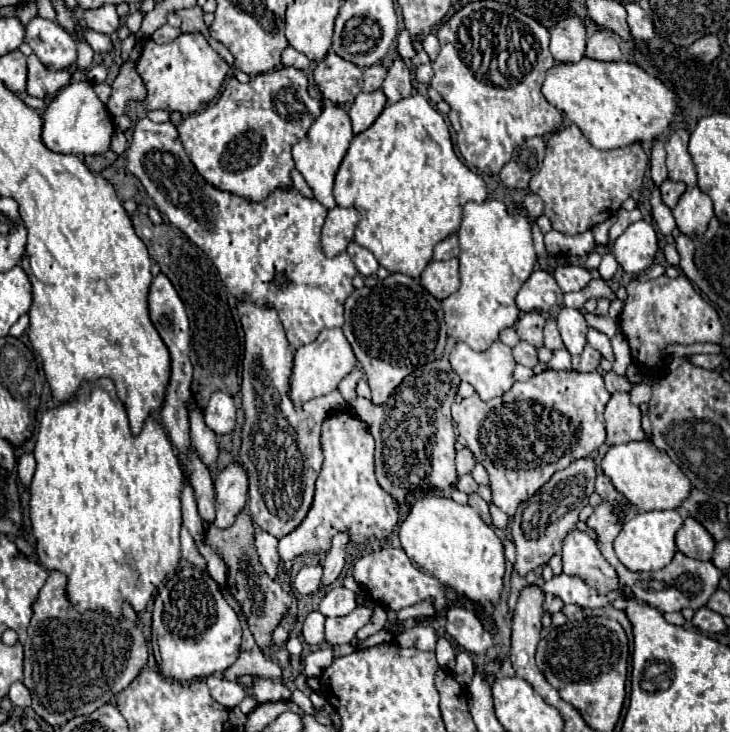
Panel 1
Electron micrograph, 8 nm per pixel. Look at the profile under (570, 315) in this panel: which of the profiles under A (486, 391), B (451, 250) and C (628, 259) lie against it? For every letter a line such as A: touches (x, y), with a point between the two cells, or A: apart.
A: apart
B: apart
C: apart

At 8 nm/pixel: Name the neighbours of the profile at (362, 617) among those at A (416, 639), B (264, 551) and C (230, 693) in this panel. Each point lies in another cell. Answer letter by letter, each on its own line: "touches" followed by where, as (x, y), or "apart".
A: apart
B: apart
C: apart

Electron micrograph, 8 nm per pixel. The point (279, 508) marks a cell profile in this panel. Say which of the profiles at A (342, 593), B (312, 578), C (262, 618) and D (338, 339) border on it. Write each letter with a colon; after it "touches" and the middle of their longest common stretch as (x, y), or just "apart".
A: apart
B: apart
C: touches (251, 519)
D: touches (289, 386)

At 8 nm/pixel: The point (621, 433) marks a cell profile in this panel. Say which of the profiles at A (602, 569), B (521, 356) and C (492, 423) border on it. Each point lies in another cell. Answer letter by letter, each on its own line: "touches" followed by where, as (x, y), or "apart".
A: apart
B: apart
C: touches (604, 419)

